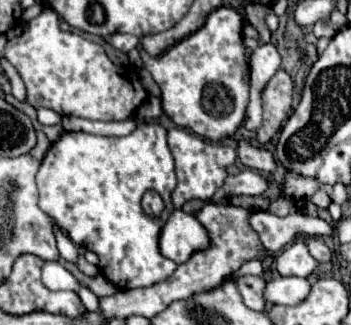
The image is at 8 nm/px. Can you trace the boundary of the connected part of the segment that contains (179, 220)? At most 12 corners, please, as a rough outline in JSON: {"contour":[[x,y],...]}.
{"contour":[[174,210],[159,248],[179,265],[210,236],[196,216]]}

